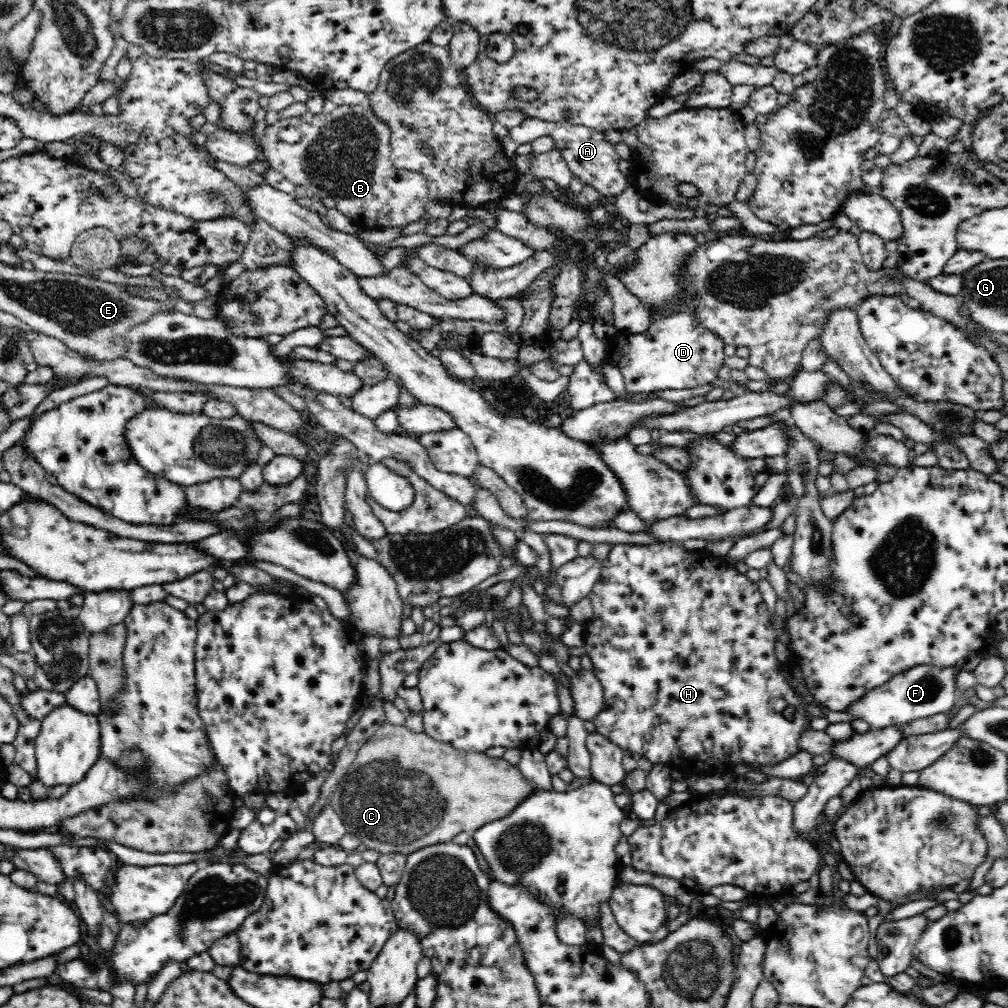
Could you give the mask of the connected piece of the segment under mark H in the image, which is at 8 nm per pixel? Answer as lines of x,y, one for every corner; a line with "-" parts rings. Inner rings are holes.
664,541
661,545
656,542
620,542
613,544
612,550
608,552
607,559
600,568
600,576
587,597
592,603
594,614
588,623
583,624
586,633
585,645
592,671
599,678
604,692
603,708
592,718
592,722
602,736
609,738
626,752
637,752
652,764
663,763
671,768
679,768
686,776
728,774
734,772
738,765
748,765
753,767
752,771
762,772
759,767
775,767
801,750
799,738
807,708
801,696
789,684
792,677
787,677
788,675
780,670
785,665
782,660
784,652
778,645
771,623
771,613
762,599
758,583
747,577
746,573
742,574
738,569
728,565
727,558
715,553
711,547
693,551
682,547
676,541
-
786,706
794,706
796,709
792,720
787,720
782,715
782,710

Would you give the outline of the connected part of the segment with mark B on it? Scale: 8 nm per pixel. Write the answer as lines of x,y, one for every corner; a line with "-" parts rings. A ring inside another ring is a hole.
359,104
337,106
330,113
312,114
306,111
300,117
279,119
276,124
266,126
258,135
259,148
264,152
270,166
288,181
305,186
312,195
318,195
329,205
338,209
358,229
374,230
379,228
404,228
414,222
430,224
434,218
426,212
430,198
430,181
417,171
395,169
391,162
392,140
388,124
376,116
371,105
-
294,126
300,132
300,140
288,144
278,137
280,130

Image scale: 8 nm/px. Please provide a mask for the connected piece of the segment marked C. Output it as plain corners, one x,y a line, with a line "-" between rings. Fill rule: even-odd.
388,721
384,722
360,748
357,756
352,762
348,772
338,784
337,791
331,797
331,807
341,817
346,833
355,834
363,839
370,847
376,848
380,854
402,853
404,855
412,854
412,851
420,850
424,846
440,844
440,842
450,842
456,834
460,832
474,833
484,822
494,822
496,818
507,817
525,798
535,793
538,788
517,768
504,761
502,757
490,757
486,753
473,753
458,750
448,743
441,743
434,740
424,732
411,732
404,725
394,725

